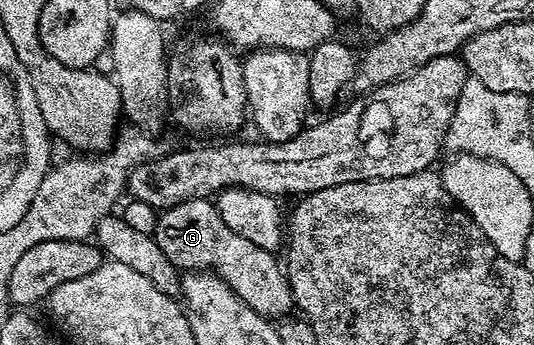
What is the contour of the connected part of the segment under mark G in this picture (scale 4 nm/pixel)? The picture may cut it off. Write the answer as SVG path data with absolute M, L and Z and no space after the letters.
M210 198L181 201L181 205L160 210L158 217L153 238L173 266L189 273L209 271L219 275L225 285L229 285L229 289L233 289L233 293L237 293L237 297L261 317L279 321L292 314L295 298L280 260L278 263L272 252L233 233L233 229L221 221L221 213Z

